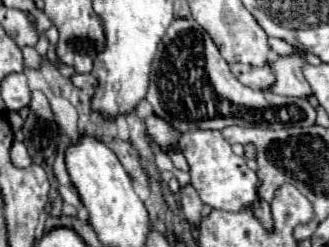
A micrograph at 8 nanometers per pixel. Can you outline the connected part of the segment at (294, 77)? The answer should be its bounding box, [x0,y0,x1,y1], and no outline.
[267,51,311,97]

